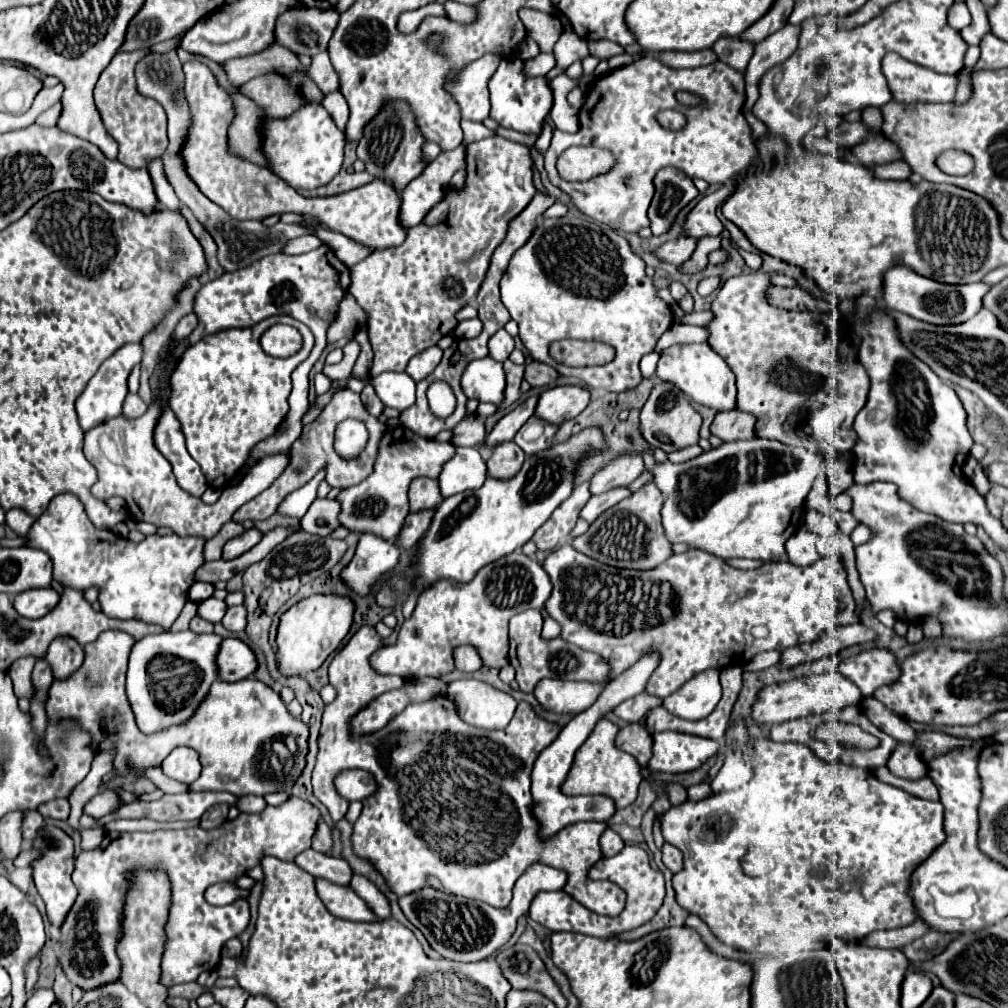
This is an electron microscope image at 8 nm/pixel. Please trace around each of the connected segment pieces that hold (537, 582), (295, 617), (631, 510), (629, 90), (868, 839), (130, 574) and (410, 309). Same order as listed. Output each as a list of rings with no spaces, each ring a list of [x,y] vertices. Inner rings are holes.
[[[512,552],[496,564],[488,564],[468,584],[438,580],[420,594],[412,616],[400,628],[398,642],[372,656],[372,666],[380,674],[438,678],[454,670],[452,650],[460,644],[472,644],[478,648],[484,666],[502,668],[508,662],[508,620],[528,608],[544,608],[550,592],[552,584],[544,568],[522,552]]]
[[[314,594],[298,604],[294,604],[290,610],[286,610],[280,616],[278,626],[278,662],[284,676],[296,676],[296,674],[308,674],[322,666],[322,662],[340,646],[340,642],[346,638],[354,616],[354,602],[348,596],[336,596],[336,594]]]
[[[648,484],[636,494],[630,494],[626,500],[606,510],[596,520],[596,524],[588,528],[584,536],[572,540],[572,546],[582,554],[600,560],[604,564],[612,564],[616,568],[632,568],[632,570],[656,568],[656,564],[668,560],[668,556],[674,554],[672,544],[668,542],[662,530],[660,508],[662,508],[662,494],[656,488],[656,484]]]
[[[644,56],[630,66],[602,76],[590,86],[588,100],[580,110],[580,130],[576,134],[554,130],[552,144],[544,154],[550,182],[564,190],[586,216],[608,224],[614,230],[638,232],[640,228],[650,226],[646,210],[654,196],[652,178],[660,168],[674,166],[686,172],[692,180],[702,178],[710,184],[724,184],[756,160],[758,150],[742,114],[744,100],[744,76],[720,60],[704,68],[676,70],[662,64],[654,56]],[[678,90],[700,96],[704,100],[702,106],[690,108],[680,104],[674,96]],[[596,94],[602,98],[592,108],[592,96]],[[666,108],[682,112],[688,118],[688,124],[678,132],[664,130],[654,116]],[[588,144],[612,150],[618,164],[612,172],[596,176],[588,182],[562,180],[556,170],[558,156],[570,146]]]
[[[752,738],[752,744],[748,746],[745,759],[752,766],[754,776],[752,776],[752,780],[742,784],[740,790],[724,792],[724,796],[710,796],[710,798],[700,800],[696,804],[684,802],[682,806],[674,806],[659,817],[662,836],[666,838],[666,842],[674,844],[676,848],[680,848],[684,852],[684,870],[674,874],[676,900],[682,908],[686,908],[690,914],[698,914],[724,944],[730,944],[730,946],[734,946],[738,950],[746,950],[746,952],[770,952],[770,954],[782,952],[782,948],[784,948],[784,952],[826,948],[832,936],[838,936],[838,938],[850,940],[850,942],[860,942],[870,932],[902,928],[902,926],[912,924],[918,918],[918,910],[910,898],[910,876],[946,838],[943,825],[944,807],[940,802],[922,800],[922,798],[916,798],[900,788],[884,784],[870,770],[854,768],[854,766],[848,766],[842,762],[840,764],[824,762],[806,744],[788,744],[788,742],[772,742],[768,738]],[[750,844],[770,850],[772,858],[776,860],[776,866],[770,874],[758,876],[758,878],[750,878],[750,876],[742,874],[740,856],[744,856],[744,852]]]
[[[74,494],[56,496],[48,510],[36,520],[28,532],[28,546],[44,550],[54,562],[54,578],[76,590],[100,586],[102,612],[118,620],[142,620],[170,630],[188,600],[188,588],[196,582],[194,574],[204,564],[204,538],[146,536],[144,542],[134,544],[118,538],[112,532],[98,530],[86,516],[84,506]]]
[[[502,136],[484,138],[466,146],[466,184],[460,190],[448,190],[446,198],[438,202],[426,218],[408,230],[408,238],[400,246],[384,248],[378,254],[370,254],[366,260],[352,268],[350,294],[368,312],[368,336],[374,350],[374,364],[370,376],[382,372],[404,372],[408,360],[430,346],[436,346],[440,338],[448,336],[456,326],[456,312],[464,308],[476,294],[490,266],[492,252],[504,240],[508,224],[518,216],[538,192],[534,186],[534,160],[530,148],[506,140]]]

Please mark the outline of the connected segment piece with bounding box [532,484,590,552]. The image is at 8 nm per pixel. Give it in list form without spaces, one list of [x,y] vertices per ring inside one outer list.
[[[582,484],[582,486],[574,488],[572,496],[568,500],[564,500],[552,512],[550,520],[542,528],[536,530],[536,536],[532,536],[538,550],[548,550],[550,552],[568,538],[568,534],[574,528],[574,524],[578,520],[578,514],[584,508],[584,504],[588,502],[588,498],[590,498],[588,484]]]

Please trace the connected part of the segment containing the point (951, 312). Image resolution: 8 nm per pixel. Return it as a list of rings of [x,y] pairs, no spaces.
[[[894,266],[886,276],[884,276],[884,302],[890,310],[904,312],[916,320],[924,320],[928,324],[962,324],[976,316],[982,308],[982,298],[988,294],[992,286],[986,282],[976,282],[976,284],[962,284],[962,286],[952,286],[952,284],[942,284],[936,280],[928,280],[906,266]]]

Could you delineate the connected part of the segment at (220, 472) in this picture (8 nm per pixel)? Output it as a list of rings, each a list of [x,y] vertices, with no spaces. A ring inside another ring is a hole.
[[[272,316],[252,328],[244,328],[244,330],[232,328],[232,330],[222,330],[222,332],[204,336],[200,342],[192,344],[186,350],[186,354],[182,356],[182,360],[178,362],[178,366],[172,374],[172,398],[170,398],[172,404],[170,404],[170,408],[182,424],[188,452],[200,464],[202,474],[206,476],[206,482],[210,488],[220,488],[220,490],[226,488],[230,484],[230,480],[236,478],[240,468],[246,464],[250,450],[258,442],[266,440],[268,436],[272,436],[276,432],[276,428],[280,426],[280,422],[288,414],[288,396],[292,390],[290,374],[294,372],[294,368],[300,362],[304,362],[308,358],[312,346],[314,346],[314,336],[304,324],[300,324],[298,320],[294,320],[290,316]],[[274,324],[298,326],[298,332],[304,338],[300,352],[296,352],[290,358],[272,358],[272,356],[264,354],[264,350],[260,346],[260,336],[262,336],[262,332],[266,332]]]

